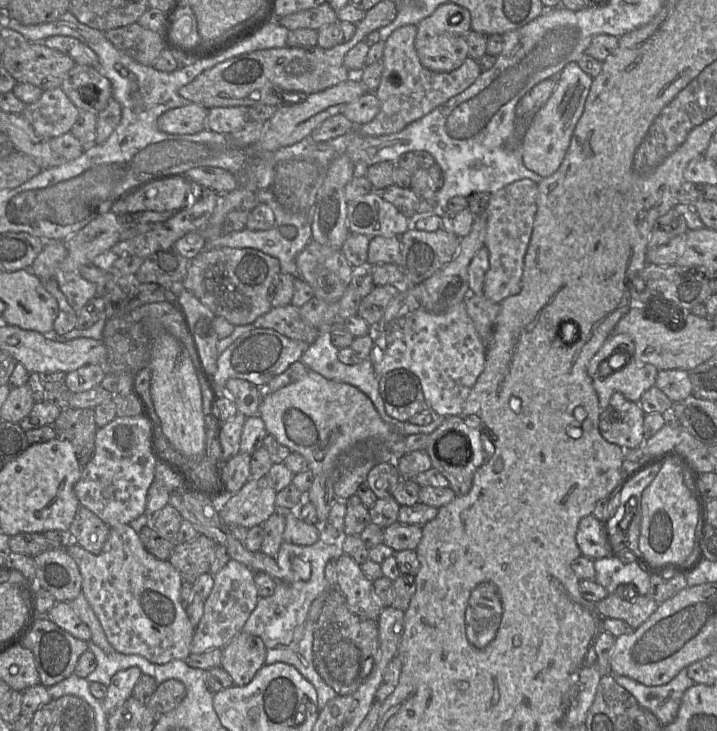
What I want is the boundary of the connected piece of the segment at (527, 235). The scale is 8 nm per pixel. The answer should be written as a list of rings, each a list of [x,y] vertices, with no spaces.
[[[530,179],[515,181],[491,194],[486,213],[484,247],[489,252],[489,269],[485,275],[483,295],[500,303],[521,290],[524,257],[531,239],[537,211],[538,184]]]

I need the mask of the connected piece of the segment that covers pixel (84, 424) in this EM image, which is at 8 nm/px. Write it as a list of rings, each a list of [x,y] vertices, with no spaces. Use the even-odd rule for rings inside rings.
[[[94,409],[62,410],[52,425],[57,437],[69,441],[79,465],[83,468],[95,452],[95,436],[98,430]]]

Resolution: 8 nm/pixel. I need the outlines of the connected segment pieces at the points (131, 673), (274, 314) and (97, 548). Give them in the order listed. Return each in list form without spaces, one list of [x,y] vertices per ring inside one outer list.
[[[130,667],[112,676],[106,696],[102,700],[102,708],[107,715],[132,696],[133,687],[141,674],[139,668]]]
[[[288,304],[283,307],[272,307],[266,314],[258,317],[253,326],[258,329],[273,329],[293,339],[313,344],[320,330],[305,322],[300,309]]]
[[[79,506],[69,532],[74,536],[76,544],[98,555],[104,548],[109,529],[95,513],[84,506]]]

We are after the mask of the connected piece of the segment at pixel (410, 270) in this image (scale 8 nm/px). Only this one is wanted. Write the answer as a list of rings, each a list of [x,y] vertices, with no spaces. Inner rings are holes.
[[[409,228],[400,237],[399,267],[409,285],[429,279],[453,260],[460,248],[461,238],[445,229],[420,231]]]

